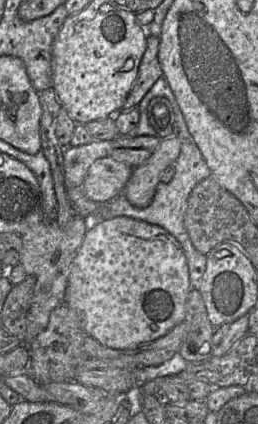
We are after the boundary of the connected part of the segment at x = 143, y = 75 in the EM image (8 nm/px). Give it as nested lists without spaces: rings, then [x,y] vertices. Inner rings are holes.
[[[149,35],[146,38],[146,50],[139,64],[138,75],[121,110],[137,107],[145,94],[162,76],[158,60],[159,38]]]

